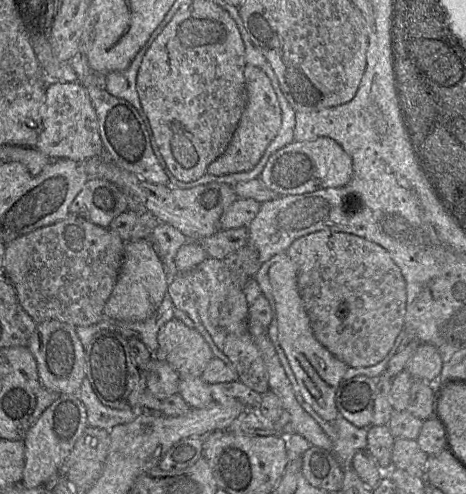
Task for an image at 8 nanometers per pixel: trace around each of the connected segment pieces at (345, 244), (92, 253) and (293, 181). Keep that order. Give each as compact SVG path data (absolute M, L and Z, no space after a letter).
M317 231L295 240L287 254L295 266L299 293L315 338L348 367L379 363L402 330L406 310L405 280L388 251L353 234Z
M69 215L66 218L58 220L52 224L36 228L6 244L2 273L15 287L18 303L37 324L48 320L58 320L60 322L67 323L74 328L87 327L98 323L103 318L104 307L118 279L125 244L126 242L124 242L117 233L111 231L109 228L97 226L81 216Z
M333 139L291 142L273 153L259 179L279 196L298 195L346 185L353 176L351 157Z

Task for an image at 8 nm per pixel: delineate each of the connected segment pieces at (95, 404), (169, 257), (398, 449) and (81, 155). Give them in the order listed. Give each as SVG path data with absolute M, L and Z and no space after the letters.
M84 377L77 393L86 408L89 426L104 428L108 431L117 424L132 421L137 414L135 409L115 409L103 405L94 393L87 377Z
M159 222L153 230L149 241L154 246L165 270L168 285L178 274L175 256L179 248L188 242L188 238L175 227Z
M395 438L391 457L392 467L425 478L427 458L416 440Z
M48 81L45 101L40 107L43 129L33 146L52 159L67 158L82 162L104 156L98 118L86 89L77 81Z

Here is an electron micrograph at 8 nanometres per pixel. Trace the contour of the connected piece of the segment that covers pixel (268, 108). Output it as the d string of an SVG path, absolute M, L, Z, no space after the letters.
M246 64L244 79L247 103L227 148L208 166L207 173L214 176L246 172L253 169L281 126L281 109L272 84L264 71L256 66Z

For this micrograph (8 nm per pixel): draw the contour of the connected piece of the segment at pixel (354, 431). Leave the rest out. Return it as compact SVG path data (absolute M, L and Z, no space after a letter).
M271 306L271 320L268 324L268 337L271 340L278 359L285 371L285 374L292 386L294 396L301 407L317 422L325 434L332 440L333 454L342 466L348 467L352 463L355 453L367 447L368 428L358 428L341 416L338 411L337 418L332 422L322 419L319 414L299 395L300 388L297 388L296 377L292 375L288 362L277 343L276 321L274 319L273 306Z

